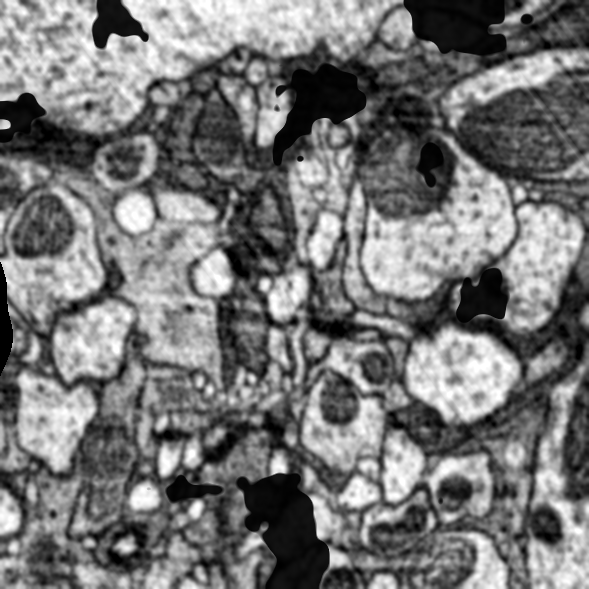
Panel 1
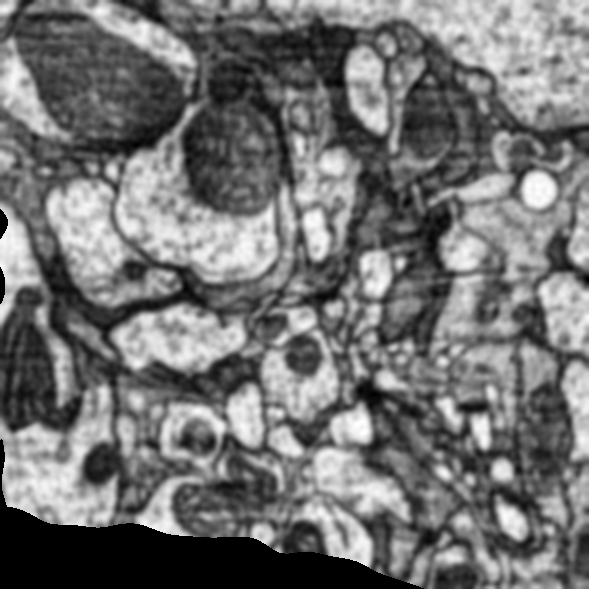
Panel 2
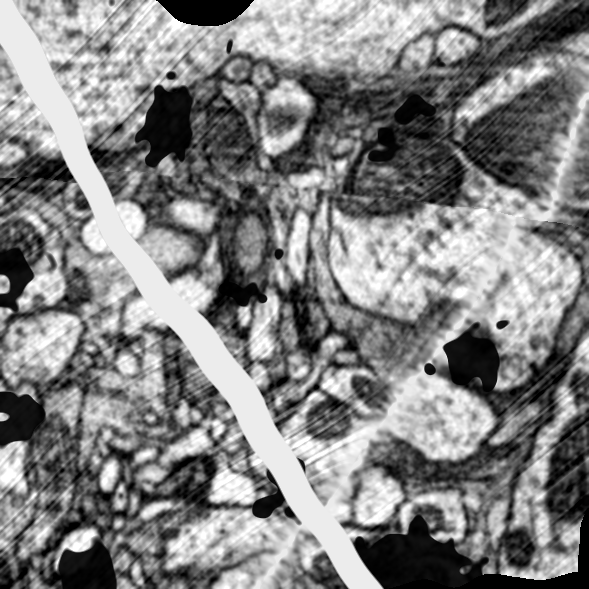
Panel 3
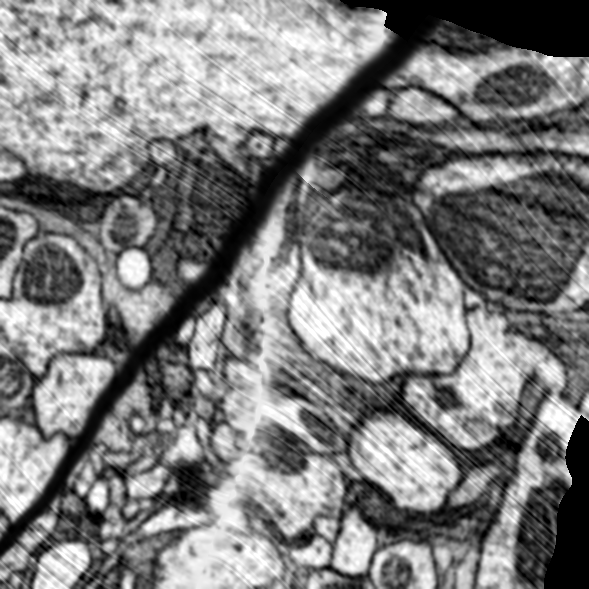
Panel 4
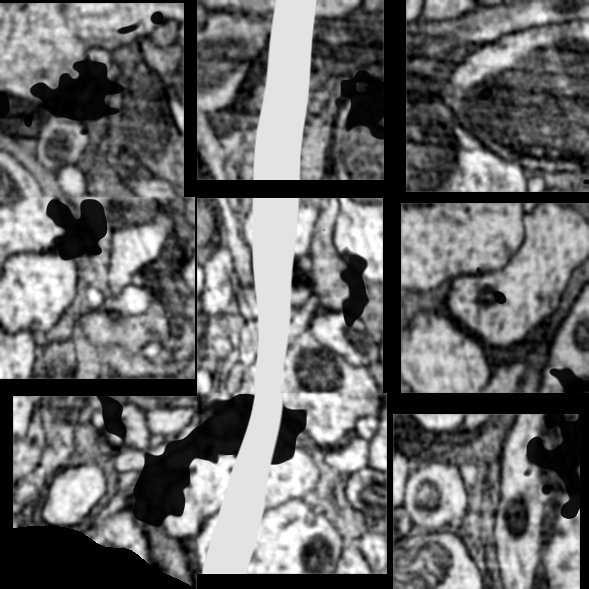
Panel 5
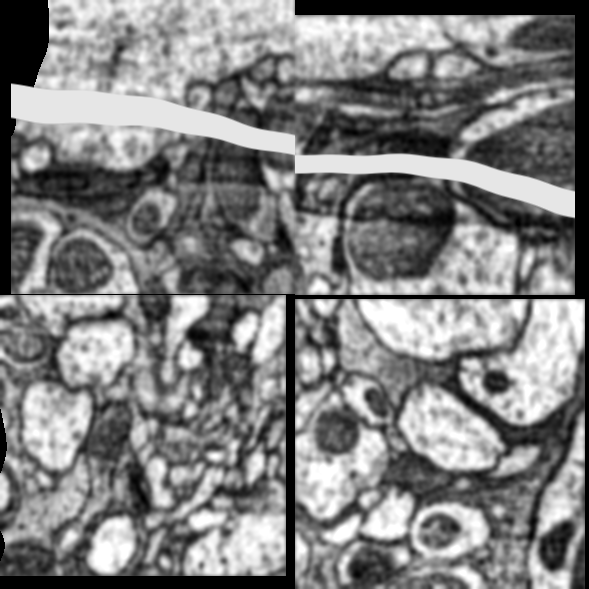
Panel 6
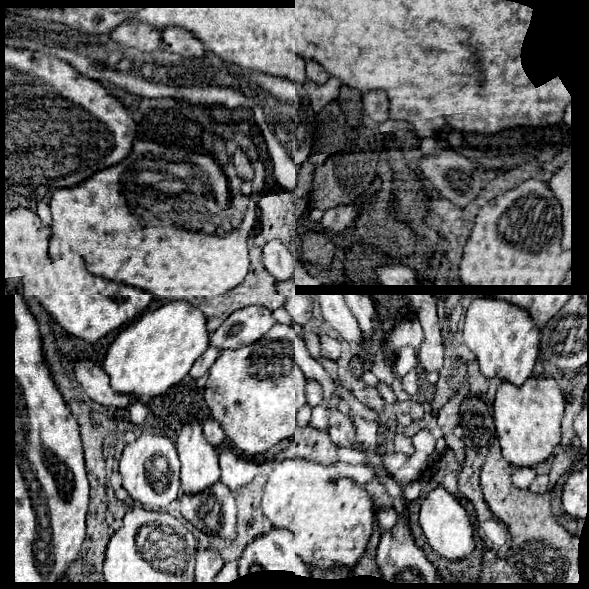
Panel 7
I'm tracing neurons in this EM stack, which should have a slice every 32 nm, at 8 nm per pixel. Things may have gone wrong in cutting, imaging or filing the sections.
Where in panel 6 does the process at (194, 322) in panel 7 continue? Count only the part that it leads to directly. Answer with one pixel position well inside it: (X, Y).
(442, 428)

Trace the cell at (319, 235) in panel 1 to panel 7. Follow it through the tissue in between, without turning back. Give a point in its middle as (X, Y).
(277, 257)

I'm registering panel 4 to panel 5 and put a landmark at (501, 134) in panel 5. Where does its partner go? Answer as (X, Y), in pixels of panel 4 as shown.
(467, 258)

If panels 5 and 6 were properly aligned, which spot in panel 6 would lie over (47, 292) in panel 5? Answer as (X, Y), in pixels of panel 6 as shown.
(108, 352)

